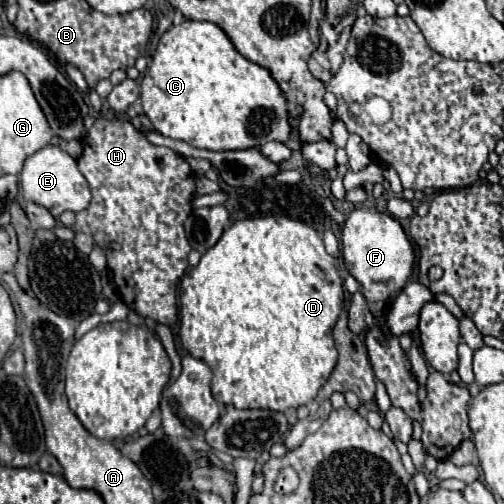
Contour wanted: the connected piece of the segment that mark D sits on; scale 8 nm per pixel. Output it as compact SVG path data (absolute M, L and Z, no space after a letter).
M261 216L261 218L245 218L245 220L233 222L223 232L219 242L201 256L199 264L195 268L191 268L191 272L187 270L185 278L181 280L180 289L179 337L181 344L183 348L189 350L189 354L193 358L201 358L213 370L211 390L213 390L213 398L219 404L233 404L235 408L269 408L269 410L285 412L287 408L297 408L297 406L309 404L317 396L319 388L327 382L329 374L333 372L335 362L337 362L337 350L335 350L335 344L331 338L331 330L333 330L333 326L339 318L339 312L343 308L343 282L335 268L335 258L325 252L319 232L315 228L307 226L305 222L293 220L287 216Z

